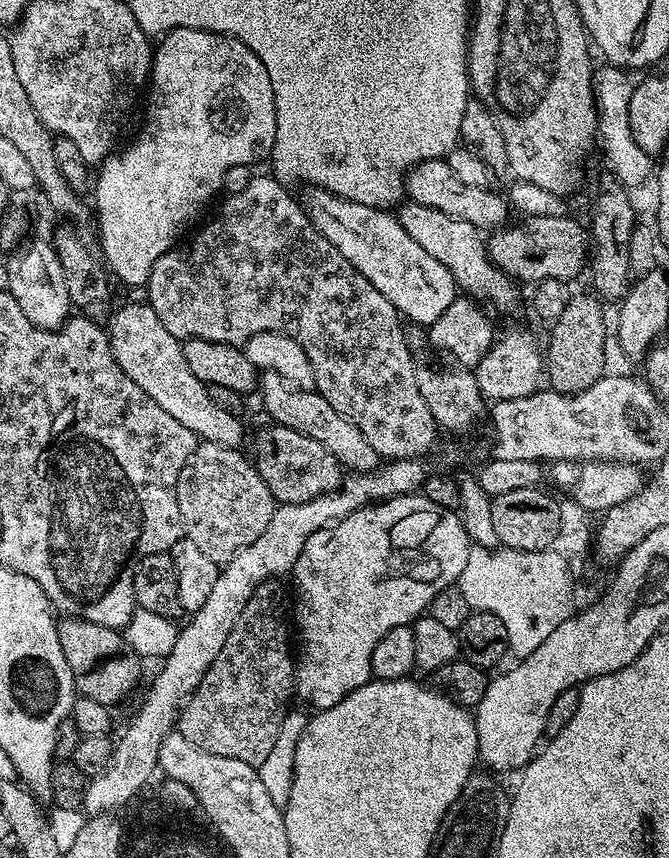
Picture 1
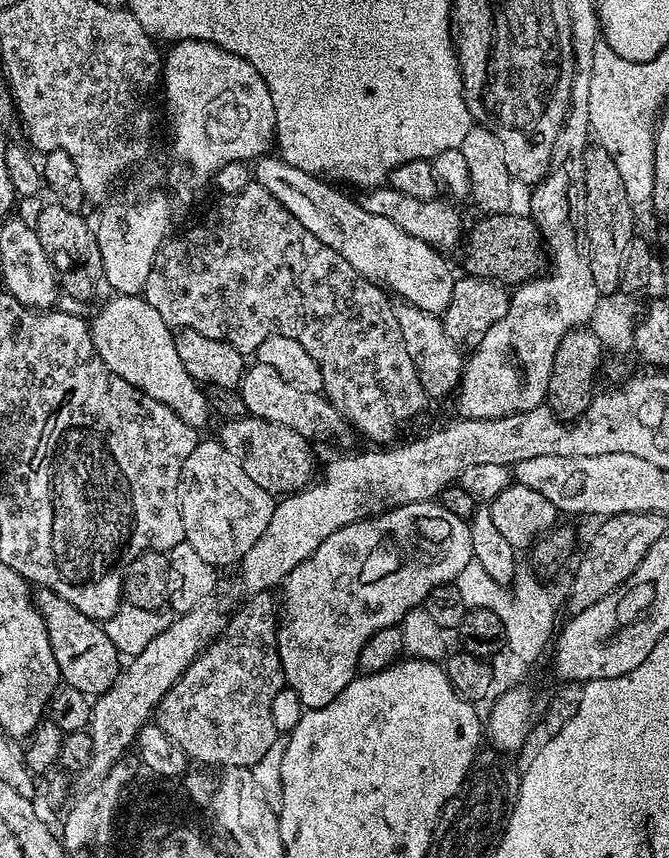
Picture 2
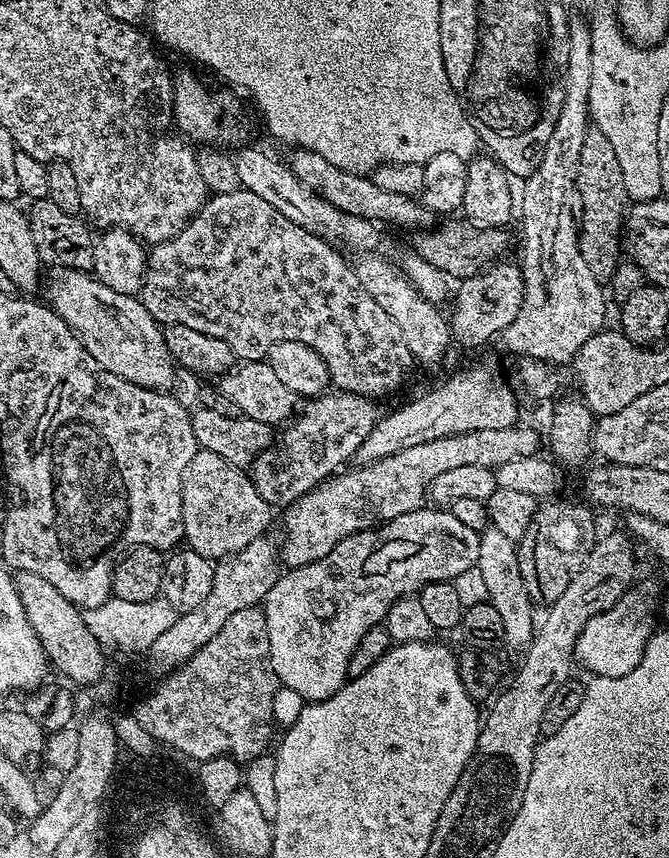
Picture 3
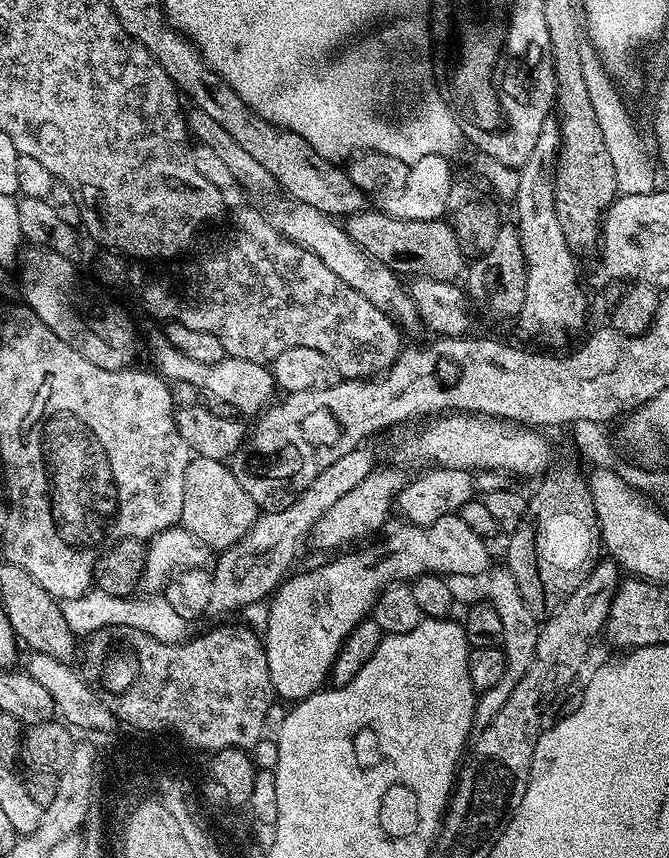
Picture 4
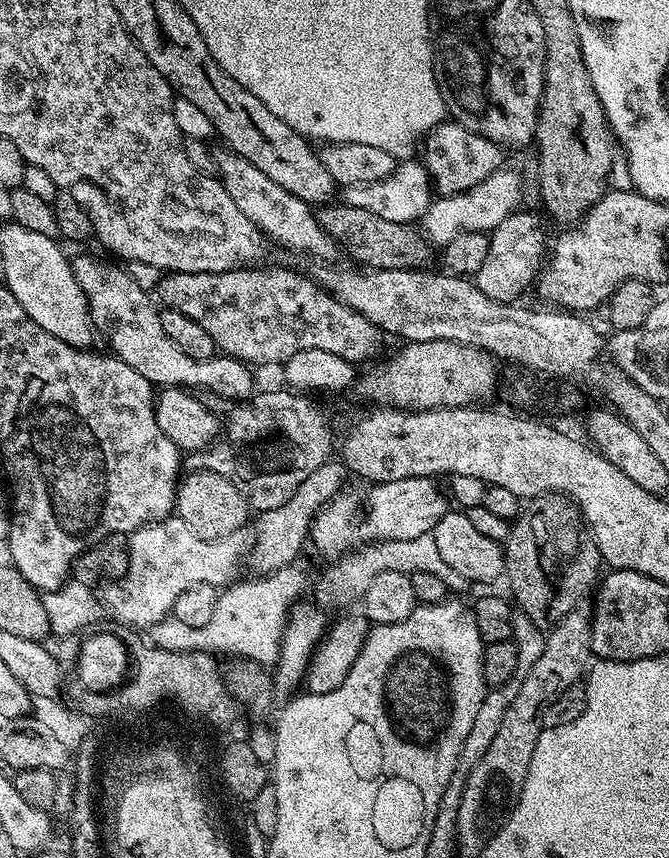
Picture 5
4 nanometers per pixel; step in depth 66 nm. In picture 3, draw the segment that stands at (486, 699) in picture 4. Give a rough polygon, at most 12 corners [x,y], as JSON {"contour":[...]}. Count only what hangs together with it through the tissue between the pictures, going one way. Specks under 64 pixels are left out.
{"contour":[[488,526],[475,571],[502,618],[504,644],[530,646],[534,601],[517,541]]}

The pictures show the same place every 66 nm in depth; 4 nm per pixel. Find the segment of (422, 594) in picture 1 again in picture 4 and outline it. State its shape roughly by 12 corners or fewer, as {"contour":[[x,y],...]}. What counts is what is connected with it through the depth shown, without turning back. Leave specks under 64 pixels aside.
{"contour":[[459,514],[291,575],[262,641],[275,695],[321,691],[388,585],[489,571]]}

